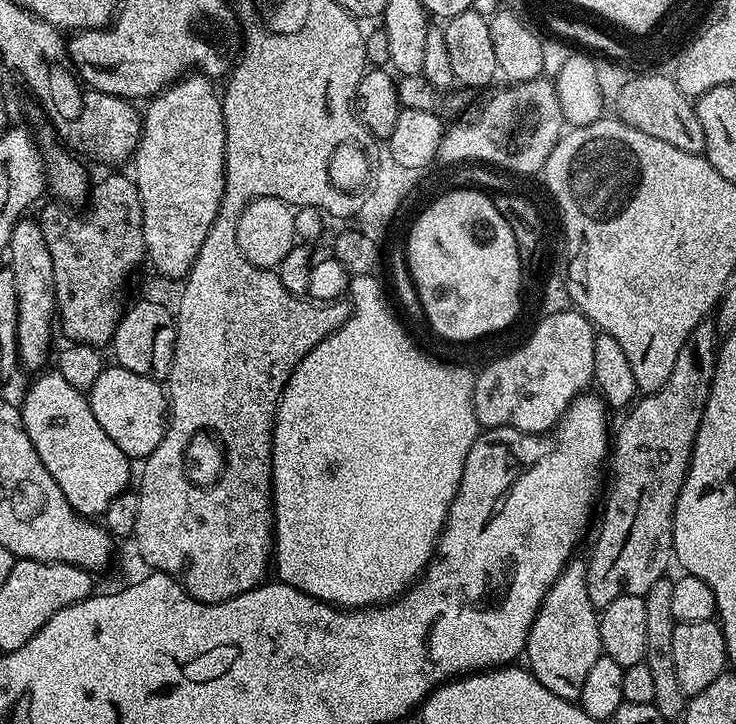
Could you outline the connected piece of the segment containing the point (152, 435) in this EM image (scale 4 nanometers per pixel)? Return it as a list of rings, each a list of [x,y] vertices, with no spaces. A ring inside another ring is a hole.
[[[108,366],[98,382],[94,382],[87,397],[88,405],[94,410],[94,418],[98,418],[98,426],[102,426],[102,430],[114,438],[114,446],[130,458],[149,456],[158,442],[162,442],[168,422],[168,397],[161,381],[119,366]]]

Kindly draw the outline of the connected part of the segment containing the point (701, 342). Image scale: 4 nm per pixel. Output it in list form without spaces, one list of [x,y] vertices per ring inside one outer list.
[[[711,319],[703,320],[694,326],[694,330],[690,330],[690,338],[682,342],[682,350],[678,350],[678,358],[674,362],[674,374],[666,378],[666,386],[657,392],[641,395],[623,413],[625,416],[620,429],[617,432],[615,429],[610,444],[612,485],[608,488],[608,501],[604,504],[604,525],[596,536],[592,560],[587,561],[586,594],[590,594],[590,602],[598,610],[610,606],[610,602],[619,596],[647,596],[654,582],[665,579],[667,572],[664,571],[668,563],[673,563],[672,515],[676,499],[680,497],[680,487],[684,485],[684,475],[688,472],[692,447],[710,394],[717,355],[718,333],[715,323]]]

